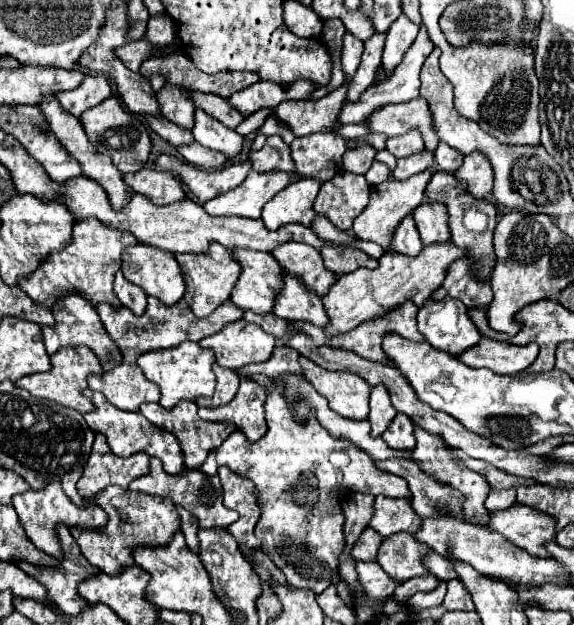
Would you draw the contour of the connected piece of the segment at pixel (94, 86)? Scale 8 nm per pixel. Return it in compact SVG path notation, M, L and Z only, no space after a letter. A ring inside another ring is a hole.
M86 75L86 79L76 89L60 91L54 97L62 105L62 109L66 109L70 115L78 117L82 111L102 103L110 95L112 95L112 87L110 87L110 81L106 77L102 77L102 75L96 75L96 77Z

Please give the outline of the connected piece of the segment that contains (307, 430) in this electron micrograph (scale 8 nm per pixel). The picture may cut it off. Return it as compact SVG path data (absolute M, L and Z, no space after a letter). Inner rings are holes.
M282 345L274 349L268 361L238 369L240 377L266 375L270 379L264 401L268 431L260 441L252 443L236 429L220 447L210 451L202 463L202 471L206 475L216 475L218 467L226 465L236 475L254 483L260 505L260 521L254 533L260 539L260 549L280 565L288 585L296 589L314 589L320 595L338 579L338 557L344 549L344 515L340 509L340 497L346 491L344 485L348 485L348 493L382 493L384 497L406 499L410 499L412 493L402 477L374 469L374 461L364 451L358 451L358 447L336 441L338 449L330 451L330 433L314 415L298 419L298 413L292 411L292 401L284 393L286 385L282 379L284 373L302 373L298 357L298 351Z

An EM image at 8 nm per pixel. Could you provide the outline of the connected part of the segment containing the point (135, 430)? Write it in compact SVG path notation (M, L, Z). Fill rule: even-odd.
M84 391L84 395L88 395L96 407L96 411L92 413L86 413L84 419L86 423L90 425L90 429L94 433L102 433L112 449L114 455L118 457L130 457L132 453L138 453L138 451L144 451L148 453L150 457L158 457L164 465L164 471L168 471L170 475L178 475L184 471L184 455L178 447L178 439L162 429L162 427L156 427L154 423L150 423L144 415L140 415L138 411L136 413L126 413L122 409L116 409L112 403L108 403L108 399L102 395L102 393L96 393L96 391Z

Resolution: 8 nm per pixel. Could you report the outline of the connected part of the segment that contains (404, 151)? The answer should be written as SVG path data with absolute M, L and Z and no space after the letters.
M410 131L410 133L406 133L406 135L388 139L386 149L388 149L396 159L400 159L400 157L410 157L410 155L414 155L414 153L418 153L418 151L424 151L424 141L422 141L422 137L420 137L418 131Z

